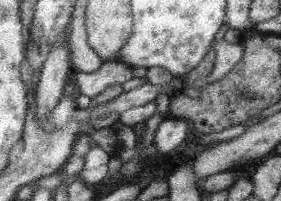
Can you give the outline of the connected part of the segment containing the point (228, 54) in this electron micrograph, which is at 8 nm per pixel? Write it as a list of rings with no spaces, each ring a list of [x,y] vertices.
[[[224,38],[214,42],[213,46],[216,50],[214,68],[207,76],[197,79],[194,82],[196,88],[222,79],[222,77],[232,71],[232,68],[241,61],[242,55],[244,55],[242,44],[229,43]]]

